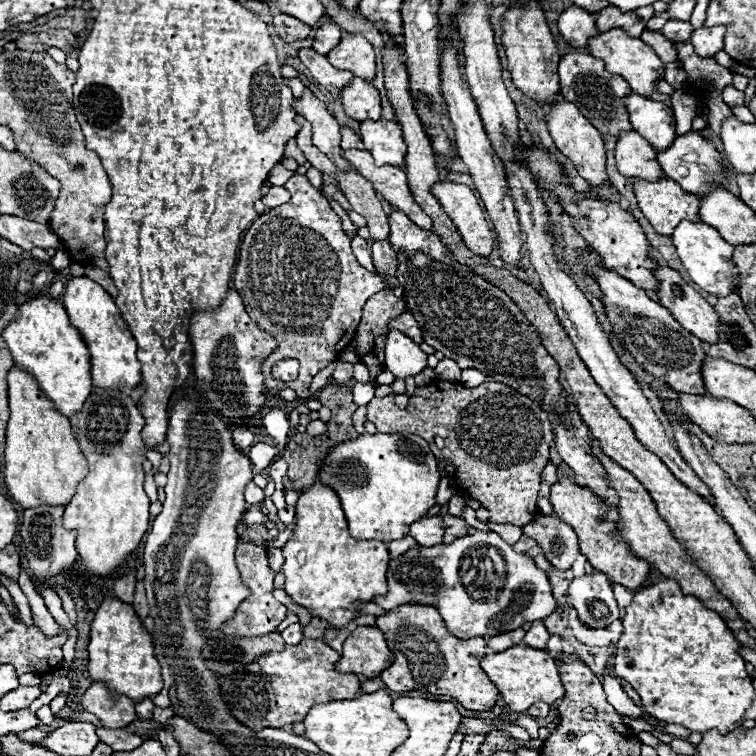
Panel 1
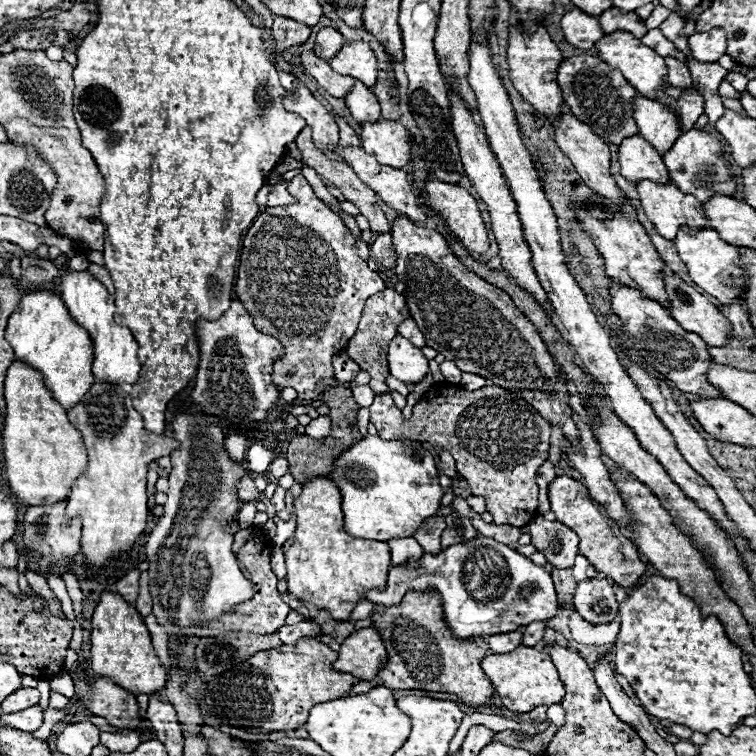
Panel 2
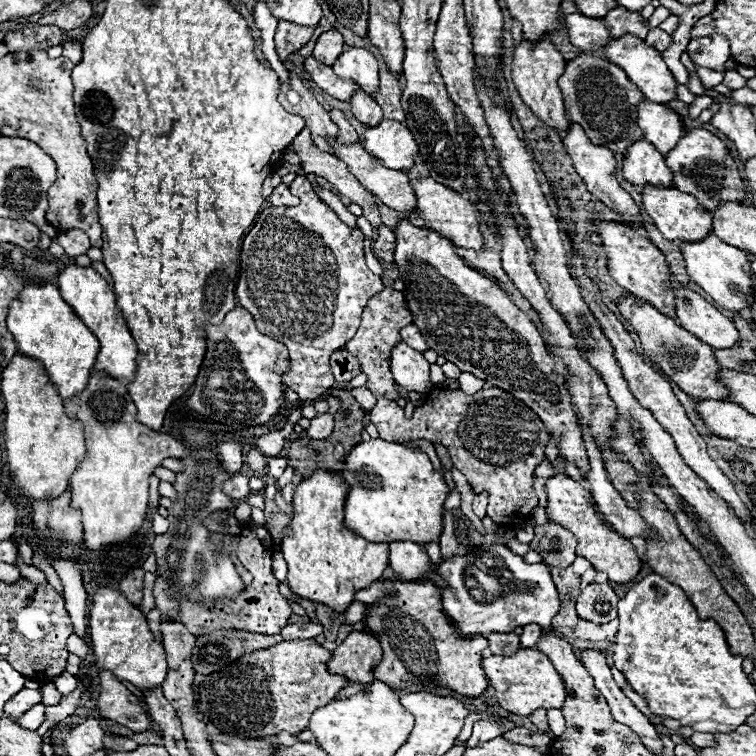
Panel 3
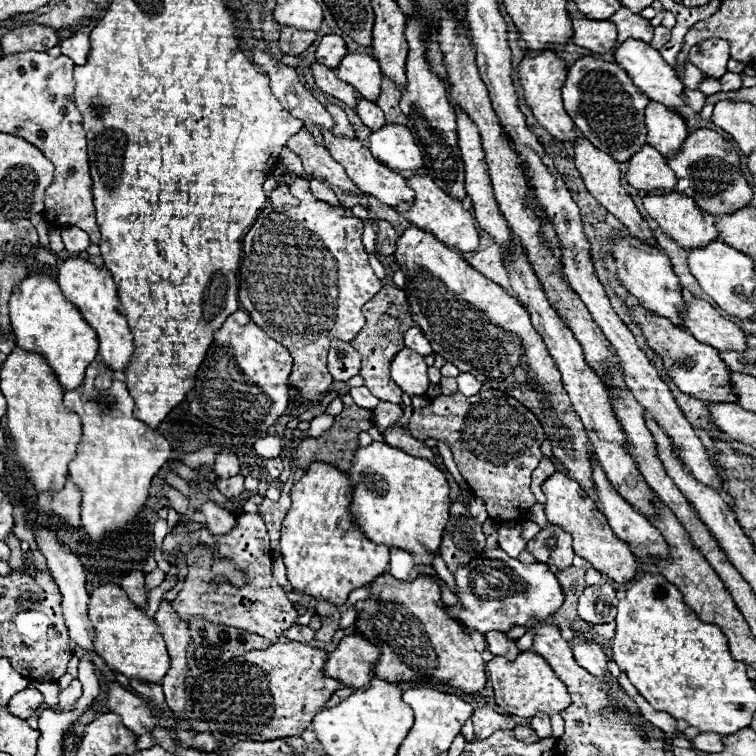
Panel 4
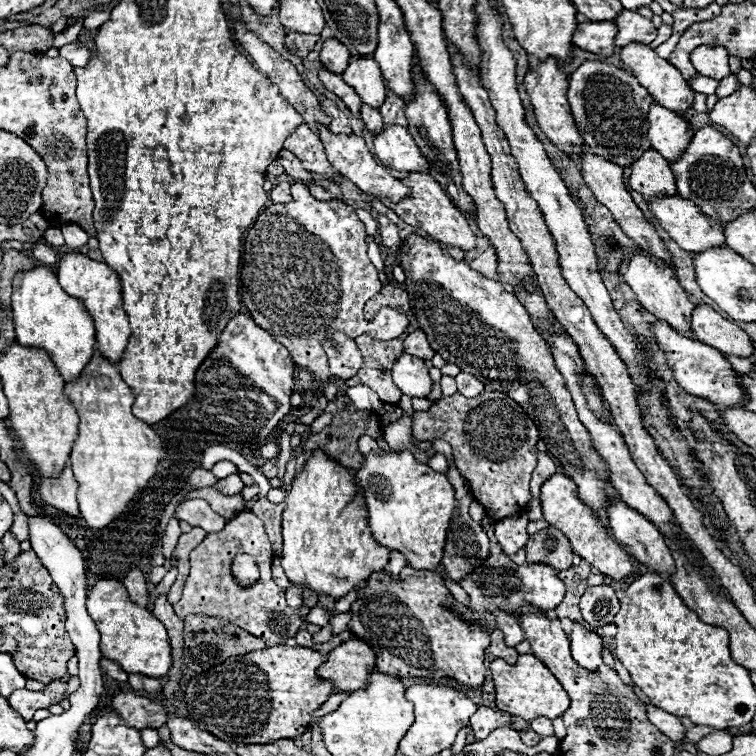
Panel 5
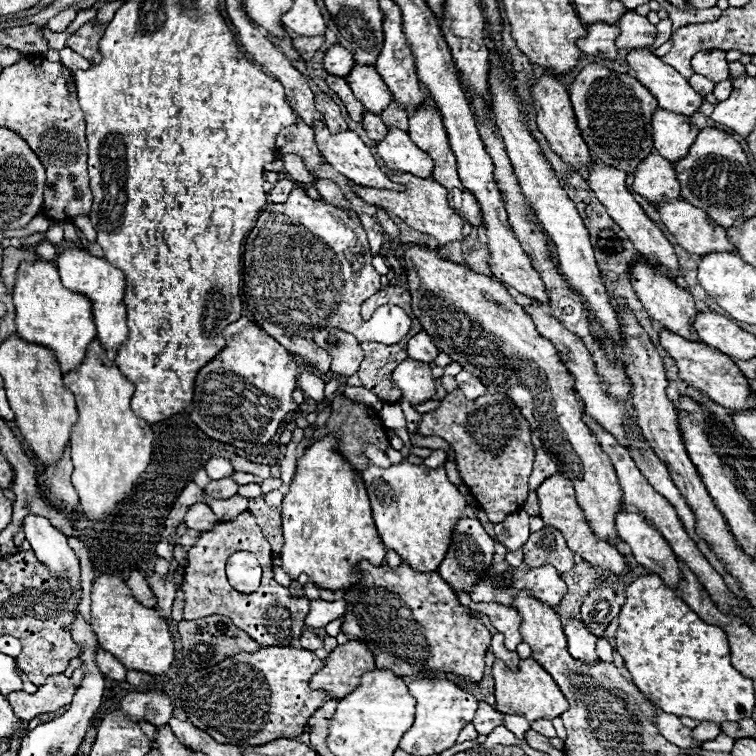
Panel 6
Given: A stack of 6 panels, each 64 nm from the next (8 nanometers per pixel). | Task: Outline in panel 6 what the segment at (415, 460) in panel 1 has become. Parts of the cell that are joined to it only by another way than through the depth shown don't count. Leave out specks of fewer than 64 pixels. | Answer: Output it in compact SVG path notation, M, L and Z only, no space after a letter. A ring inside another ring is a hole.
M407 458L397 465L391 464L388 470L370 464L362 472L362 480L366 484L372 516L384 546L398 552L398 556L418 572L436 572L446 558L458 520L475 518L478 513L466 504L464 496L448 480L444 465L426 468L409 463Z

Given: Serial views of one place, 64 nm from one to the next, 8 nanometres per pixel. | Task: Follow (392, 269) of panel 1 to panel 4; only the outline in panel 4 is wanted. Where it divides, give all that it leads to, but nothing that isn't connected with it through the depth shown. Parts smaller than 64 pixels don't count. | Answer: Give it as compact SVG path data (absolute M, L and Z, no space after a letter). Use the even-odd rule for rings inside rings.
M378 220L378 232L376 232L376 246L378 248L376 250L378 250L380 258L388 258L396 252L396 240L398 240L398 234L392 228L392 224L386 220Z

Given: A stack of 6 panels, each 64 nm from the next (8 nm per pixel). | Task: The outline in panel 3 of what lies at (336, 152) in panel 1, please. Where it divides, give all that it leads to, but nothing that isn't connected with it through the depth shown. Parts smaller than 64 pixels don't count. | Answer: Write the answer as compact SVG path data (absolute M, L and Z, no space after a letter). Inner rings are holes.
M290 72L288 82L280 84L278 90L278 102L284 106L286 112L302 116L306 126L312 132L312 138L336 138L336 124L330 120L328 110L322 108L322 104L310 94L310 90L302 84L298 74ZM290 92L296 92L298 96L288 96Z

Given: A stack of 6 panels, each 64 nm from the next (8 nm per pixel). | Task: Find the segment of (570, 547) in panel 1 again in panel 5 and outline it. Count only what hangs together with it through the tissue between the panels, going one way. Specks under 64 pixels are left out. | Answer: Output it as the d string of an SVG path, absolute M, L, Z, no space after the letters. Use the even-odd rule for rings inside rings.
M554 526L532 534L524 550L530 564L548 564L556 570L568 570L574 558L568 538Z

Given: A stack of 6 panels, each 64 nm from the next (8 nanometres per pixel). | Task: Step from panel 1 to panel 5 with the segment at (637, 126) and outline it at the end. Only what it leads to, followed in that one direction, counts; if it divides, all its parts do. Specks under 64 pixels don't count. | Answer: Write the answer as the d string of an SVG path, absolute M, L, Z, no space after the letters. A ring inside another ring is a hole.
M658 104L650 108L648 122L648 138L652 142L652 148L670 162L674 162L686 152L686 146L690 144L696 132L680 114L670 112Z

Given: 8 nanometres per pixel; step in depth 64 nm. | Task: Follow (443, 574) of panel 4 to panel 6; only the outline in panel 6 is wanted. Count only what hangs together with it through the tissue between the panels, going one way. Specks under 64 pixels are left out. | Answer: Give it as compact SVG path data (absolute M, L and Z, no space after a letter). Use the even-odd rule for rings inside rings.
M456 592L458 594L458 600L462 606L474 610L474 612L480 612L484 616L488 616L490 624L504 634L506 638L506 648L508 650L516 650L516 646L522 642L522 636L518 632L520 628L520 616L518 612L512 608L512 606L502 606L502 604L496 604L496 602L472 602L468 594L462 594L462 592Z

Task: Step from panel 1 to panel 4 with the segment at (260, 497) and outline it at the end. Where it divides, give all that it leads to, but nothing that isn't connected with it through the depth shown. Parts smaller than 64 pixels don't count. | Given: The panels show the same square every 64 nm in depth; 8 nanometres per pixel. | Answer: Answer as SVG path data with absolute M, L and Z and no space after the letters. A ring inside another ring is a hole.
M236 474L232 478L226 478L226 480L218 480L216 482L216 488L228 496L228 498L238 498L242 492L244 492L244 476L242 474Z

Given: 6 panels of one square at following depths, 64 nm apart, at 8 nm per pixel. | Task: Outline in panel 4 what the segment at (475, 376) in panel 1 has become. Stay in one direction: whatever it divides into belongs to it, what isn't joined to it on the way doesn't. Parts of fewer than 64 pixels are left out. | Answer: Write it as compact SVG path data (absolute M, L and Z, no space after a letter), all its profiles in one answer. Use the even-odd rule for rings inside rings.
M462 372L458 378L458 390L462 392L462 394L466 394L466 396L474 396L474 394L478 394L480 392L480 388L482 388L482 382L478 382L472 374L468 374L468 372Z

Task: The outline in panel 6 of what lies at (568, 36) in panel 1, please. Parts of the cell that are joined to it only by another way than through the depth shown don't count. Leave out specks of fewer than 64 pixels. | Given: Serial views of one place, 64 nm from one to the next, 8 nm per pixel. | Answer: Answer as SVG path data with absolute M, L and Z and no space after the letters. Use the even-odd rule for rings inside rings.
M598 22L598 24L586 26L586 30L588 30L588 36L576 42L584 54L598 56L604 60L618 60L618 48L614 46L614 40L618 38L618 32L620 32L618 26Z

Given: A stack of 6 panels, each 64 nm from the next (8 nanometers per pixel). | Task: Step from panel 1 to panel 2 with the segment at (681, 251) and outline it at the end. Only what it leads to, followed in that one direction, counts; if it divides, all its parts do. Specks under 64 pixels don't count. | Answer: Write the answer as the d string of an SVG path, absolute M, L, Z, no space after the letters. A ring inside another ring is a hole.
M686 226L676 236L676 248L680 258L688 266L690 278L706 290L710 296L714 296L720 304L730 304L730 302L740 302L744 300L744 286L746 286L746 268L740 264L738 256L738 246L726 244L724 240L718 238L718 234L710 228L700 230L698 234L688 234Z

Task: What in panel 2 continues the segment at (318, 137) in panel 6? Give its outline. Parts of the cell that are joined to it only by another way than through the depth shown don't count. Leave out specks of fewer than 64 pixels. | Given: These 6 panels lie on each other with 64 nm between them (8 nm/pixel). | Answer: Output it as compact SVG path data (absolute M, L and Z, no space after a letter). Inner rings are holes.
M360 146L336 148L336 152L342 156L342 160L344 160L348 166L352 166L352 170L358 174L358 178L360 178L366 186L370 186L390 208L398 210L400 214L406 214L412 222L416 222L416 224L420 224L420 226L426 224L426 214L424 214L424 210L420 208L418 196L414 194L412 184L410 184L410 180L408 180L408 174L406 174L404 170L396 170L396 168L390 168L390 166L380 166L380 164L376 164L376 160L374 160L370 154L366 154Z

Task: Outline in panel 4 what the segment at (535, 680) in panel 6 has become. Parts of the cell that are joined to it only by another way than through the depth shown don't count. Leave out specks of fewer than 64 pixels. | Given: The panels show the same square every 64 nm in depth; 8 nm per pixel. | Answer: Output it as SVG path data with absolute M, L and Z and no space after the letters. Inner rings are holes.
M520 652L514 662L506 660L504 656L496 656L486 664L486 668L496 694L496 704L504 708L508 714L520 718L532 718L536 712L544 712L552 716L570 706L570 694L566 686L556 678L548 662L534 652Z

